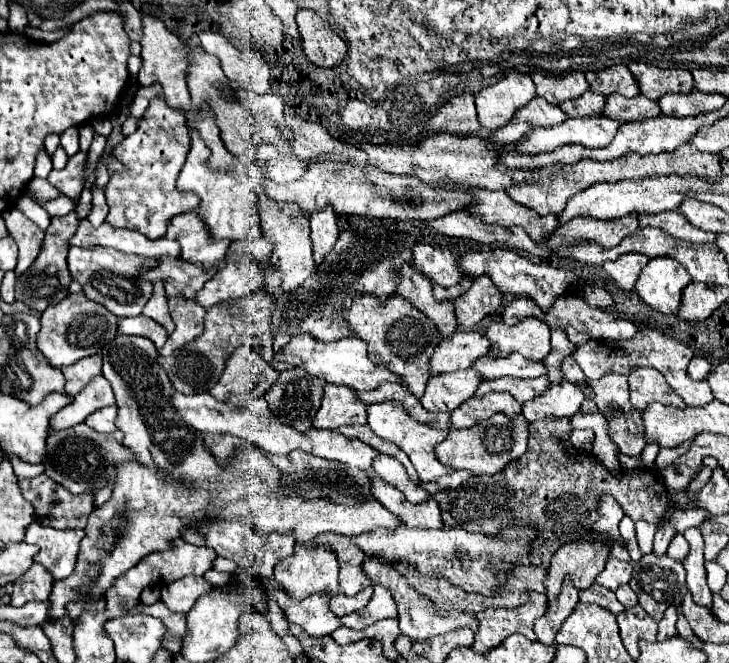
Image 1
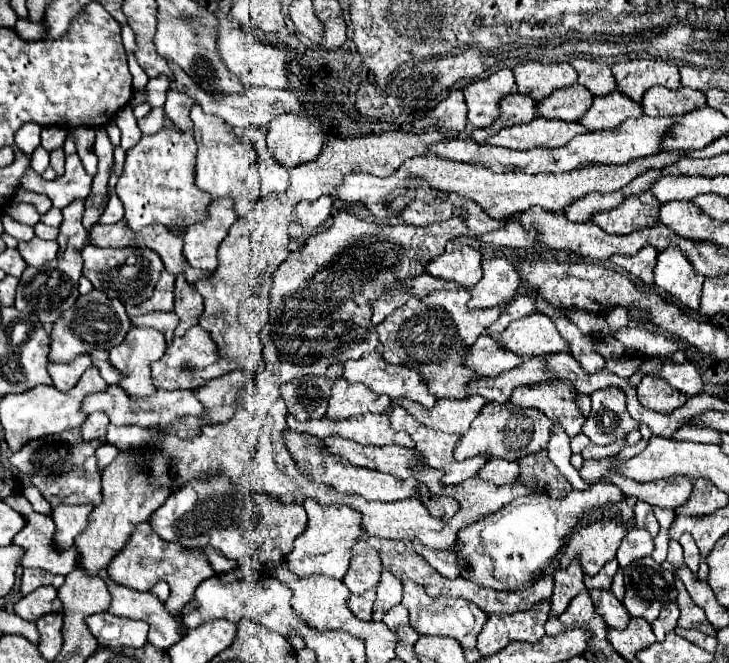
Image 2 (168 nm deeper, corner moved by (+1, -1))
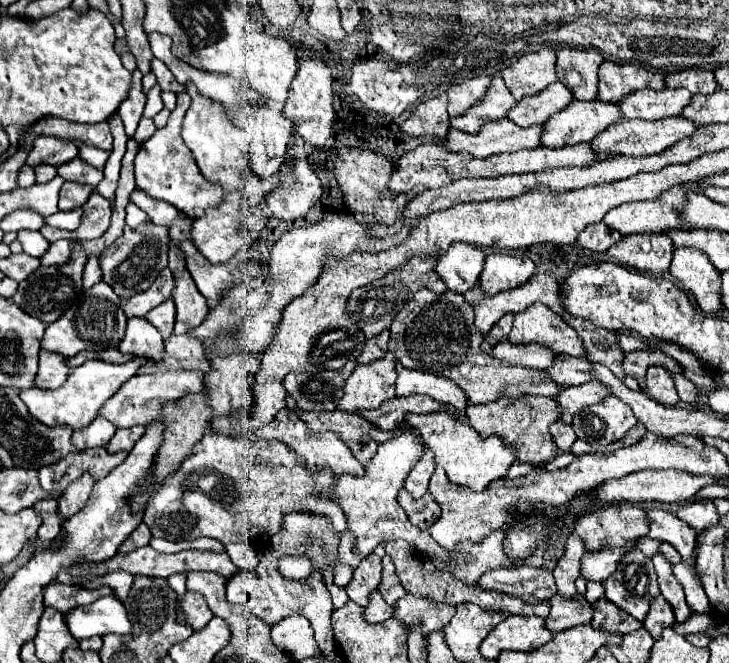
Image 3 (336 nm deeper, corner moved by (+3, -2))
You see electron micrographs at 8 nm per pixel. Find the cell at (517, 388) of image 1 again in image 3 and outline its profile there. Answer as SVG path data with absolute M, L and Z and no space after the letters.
M590 380L582 386L572 386L572 388L564 388L564 392L556 398L560 410L562 410L562 420L566 424L572 422L572 416L578 414L582 408L592 406L596 402L600 402L604 396L610 396L612 392L608 392L608 388L604 388L604 384L600 384L598 380Z

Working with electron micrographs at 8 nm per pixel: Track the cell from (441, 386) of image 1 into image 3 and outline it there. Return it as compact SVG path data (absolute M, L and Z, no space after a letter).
M556 356L552 368L548 368L548 376L556 380L560 386L576 386L592 380L592 362L586 358L574 358L574 356Z

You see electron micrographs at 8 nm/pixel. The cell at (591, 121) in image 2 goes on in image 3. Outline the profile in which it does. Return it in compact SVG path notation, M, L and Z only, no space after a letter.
M574 100L568 108L552 114L542 126L540 146L562 148L580 142L590 142L604 128L620 122L622 114L616 104L606 104L598 100L580 102Z

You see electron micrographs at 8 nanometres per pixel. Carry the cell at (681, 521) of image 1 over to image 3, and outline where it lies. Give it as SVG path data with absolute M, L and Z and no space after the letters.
M654 554L652 562L654 562L656 574L658 574L658 584L660 584L662 596L672 606L676 622L684 622L688 616L692 616L692 612L684 600L682 584L672 574L672 564L668 564L668 560L664 560L664 556L660 556L660 554Z

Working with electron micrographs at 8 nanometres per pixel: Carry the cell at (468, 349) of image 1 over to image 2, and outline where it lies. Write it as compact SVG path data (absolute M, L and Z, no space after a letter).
M480 335L472 347L466 349L466 367L478 375L498 375L518 367L522 359L502 349L490 335Z

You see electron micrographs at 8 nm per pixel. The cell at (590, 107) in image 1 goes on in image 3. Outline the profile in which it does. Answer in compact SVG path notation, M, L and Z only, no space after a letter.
M552 82L536 96L526 96L524 100L516 102L516 106L508 110L506 118L522 128L544 124L552 112L560 112L572 100L572 92L568 92L568 88L564 88L562 82Z

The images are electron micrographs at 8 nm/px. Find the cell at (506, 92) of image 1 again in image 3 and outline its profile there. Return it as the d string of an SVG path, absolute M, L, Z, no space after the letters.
M478 76L472 80L464 80L462 84L454 84L448 88L448 116L460 116L464 114L470 106L480 102L488 90L490 76Z

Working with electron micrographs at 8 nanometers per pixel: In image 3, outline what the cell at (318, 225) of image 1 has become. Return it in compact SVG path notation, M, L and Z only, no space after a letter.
M292 136L288 142L288 154L294 160L292 176L288 180L280 180L278 188L268 192L266 204L268 210L282 218L282 220L296 220L306 216L306 212L318 204L322 196L320 178L308 164L308 152L306 144L300 140L300 136Z

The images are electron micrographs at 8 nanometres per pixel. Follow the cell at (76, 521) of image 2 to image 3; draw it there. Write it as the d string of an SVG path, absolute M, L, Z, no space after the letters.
M84 472L84 476L80 476L78 480L74 480L72 484L68 484L68 488L64 490L64 496L58 500L58 510L70 518L76 512L80 512L80 508L84 508L84 504L90 498L92 486L96 480L92 480L90 472Z

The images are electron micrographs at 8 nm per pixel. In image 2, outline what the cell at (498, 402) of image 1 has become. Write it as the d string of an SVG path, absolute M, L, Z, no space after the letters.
M470 395L460 401L442 399L442 401L436 401L436 405L432 409L424 409L410 399L396 399L396 401L392 401L392 407L394 405L404 407L424 427L430 427L430 429L436 429L442 433L464 435L470 429L470 423L478 417L482 407L486 405L486 401L488 399L482 399L480 395Z

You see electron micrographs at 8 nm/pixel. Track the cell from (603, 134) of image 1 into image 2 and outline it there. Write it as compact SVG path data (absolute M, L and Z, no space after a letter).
M534 119L526 125L506 127L500 133L492 135L486 143L488 145L500 145L514 151L528 151L536 147L562 147L572 137L586 133L586 129L580 123L566 123L566 121L554 121L554 119Z

